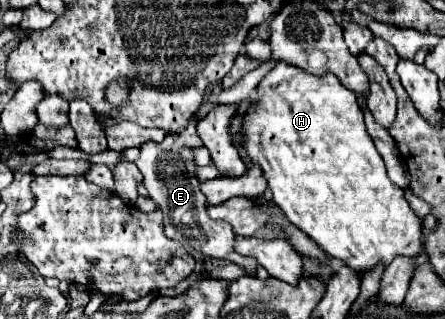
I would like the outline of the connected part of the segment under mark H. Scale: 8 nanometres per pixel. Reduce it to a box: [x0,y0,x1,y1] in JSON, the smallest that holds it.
[239,61,421,273]

